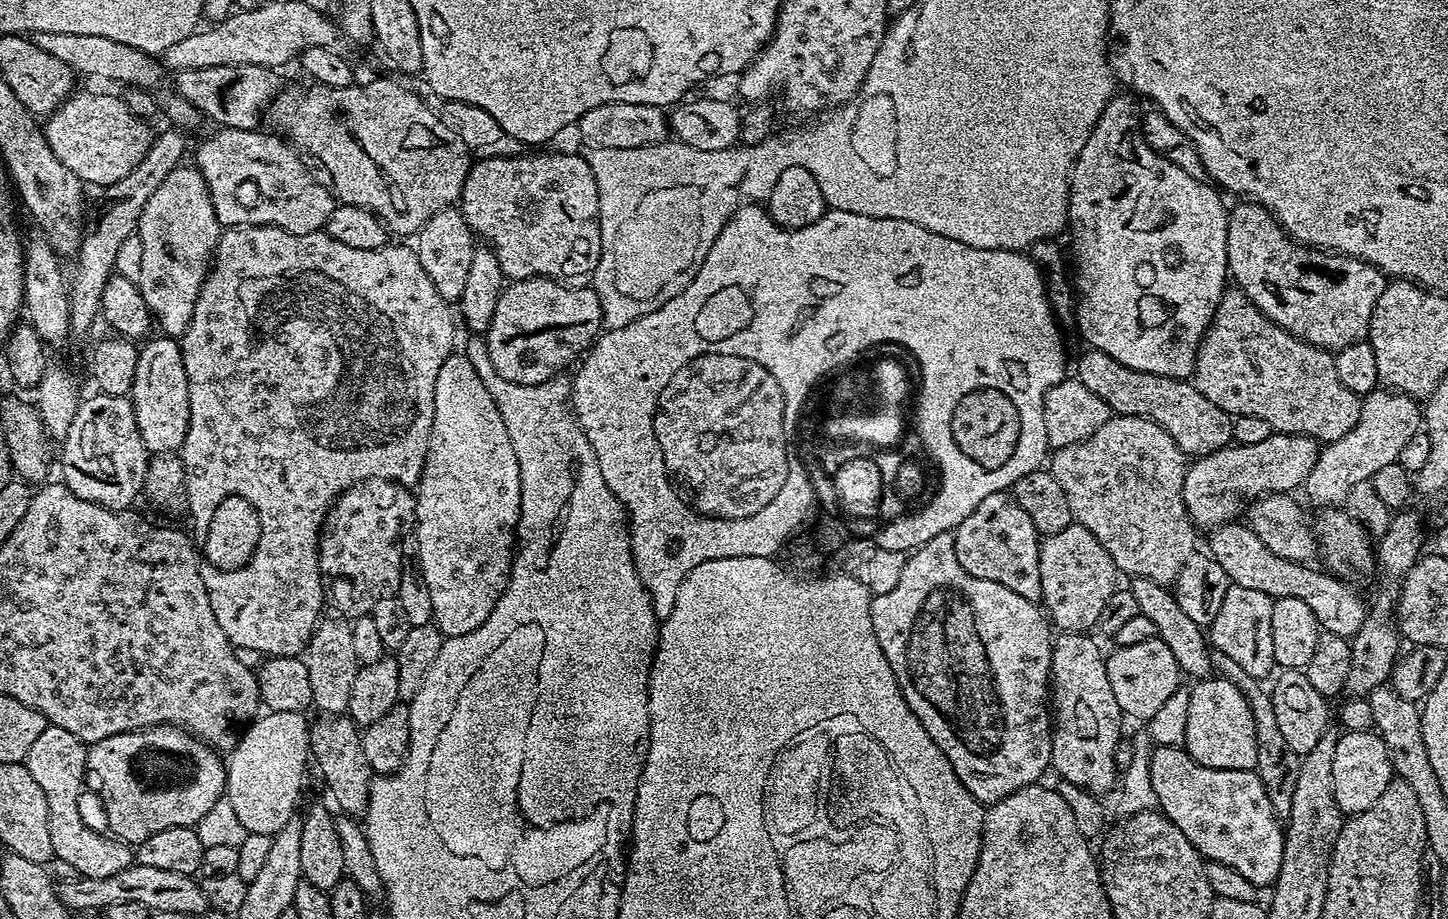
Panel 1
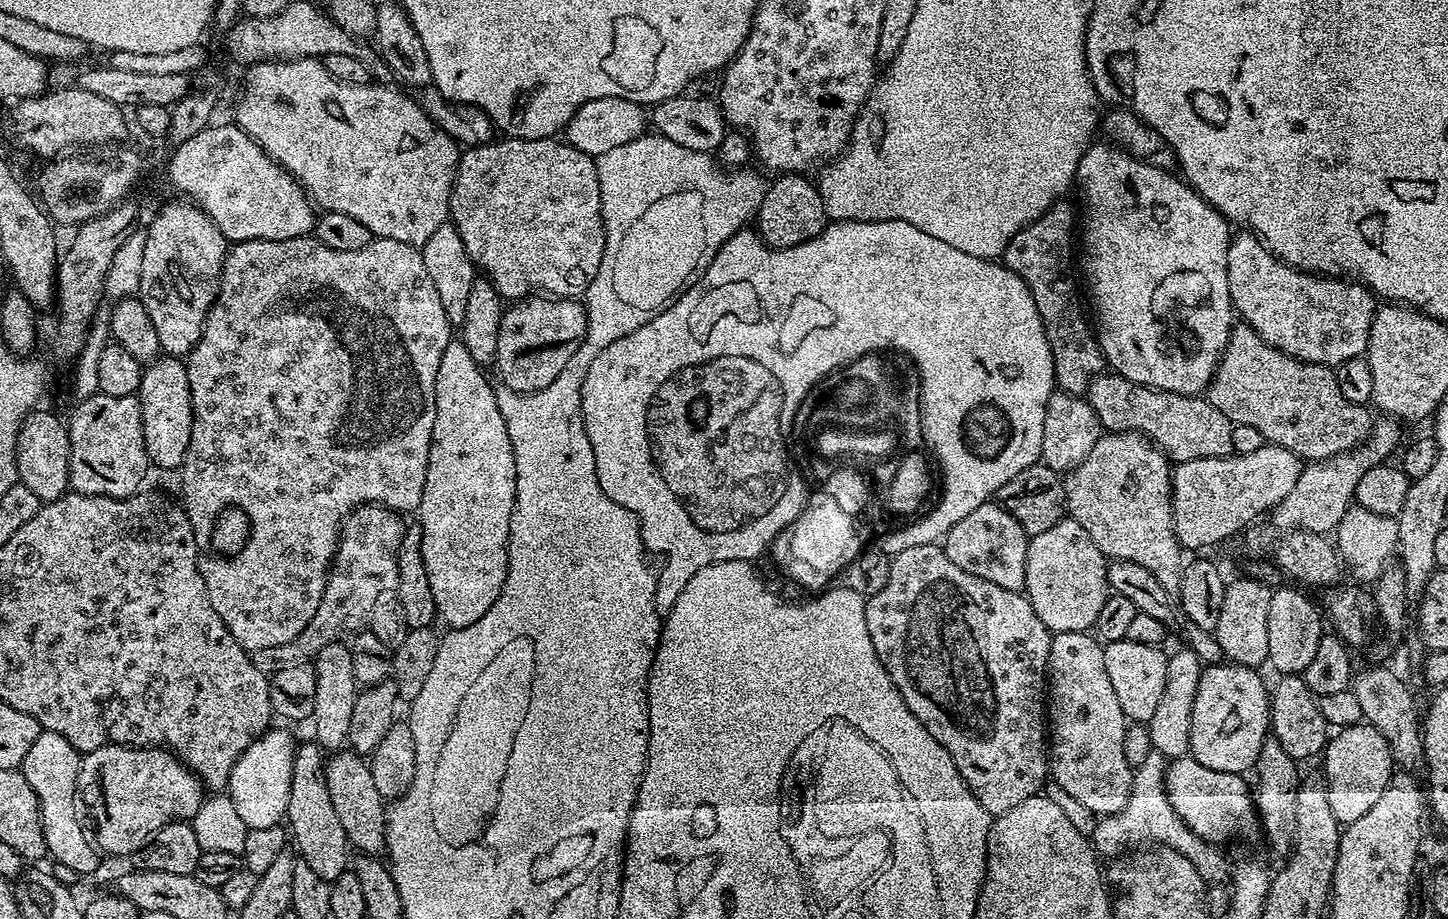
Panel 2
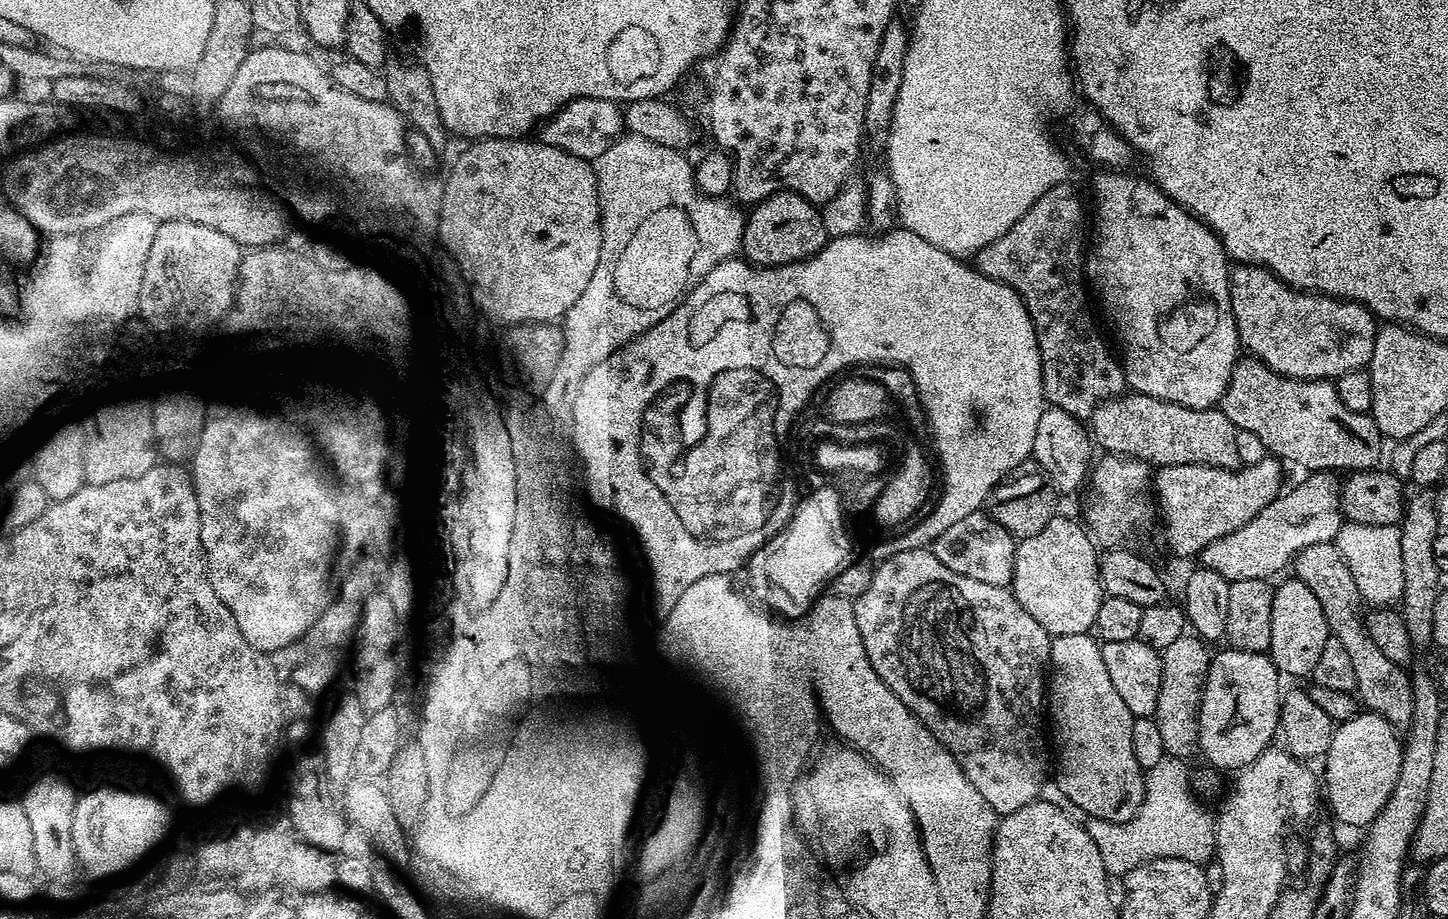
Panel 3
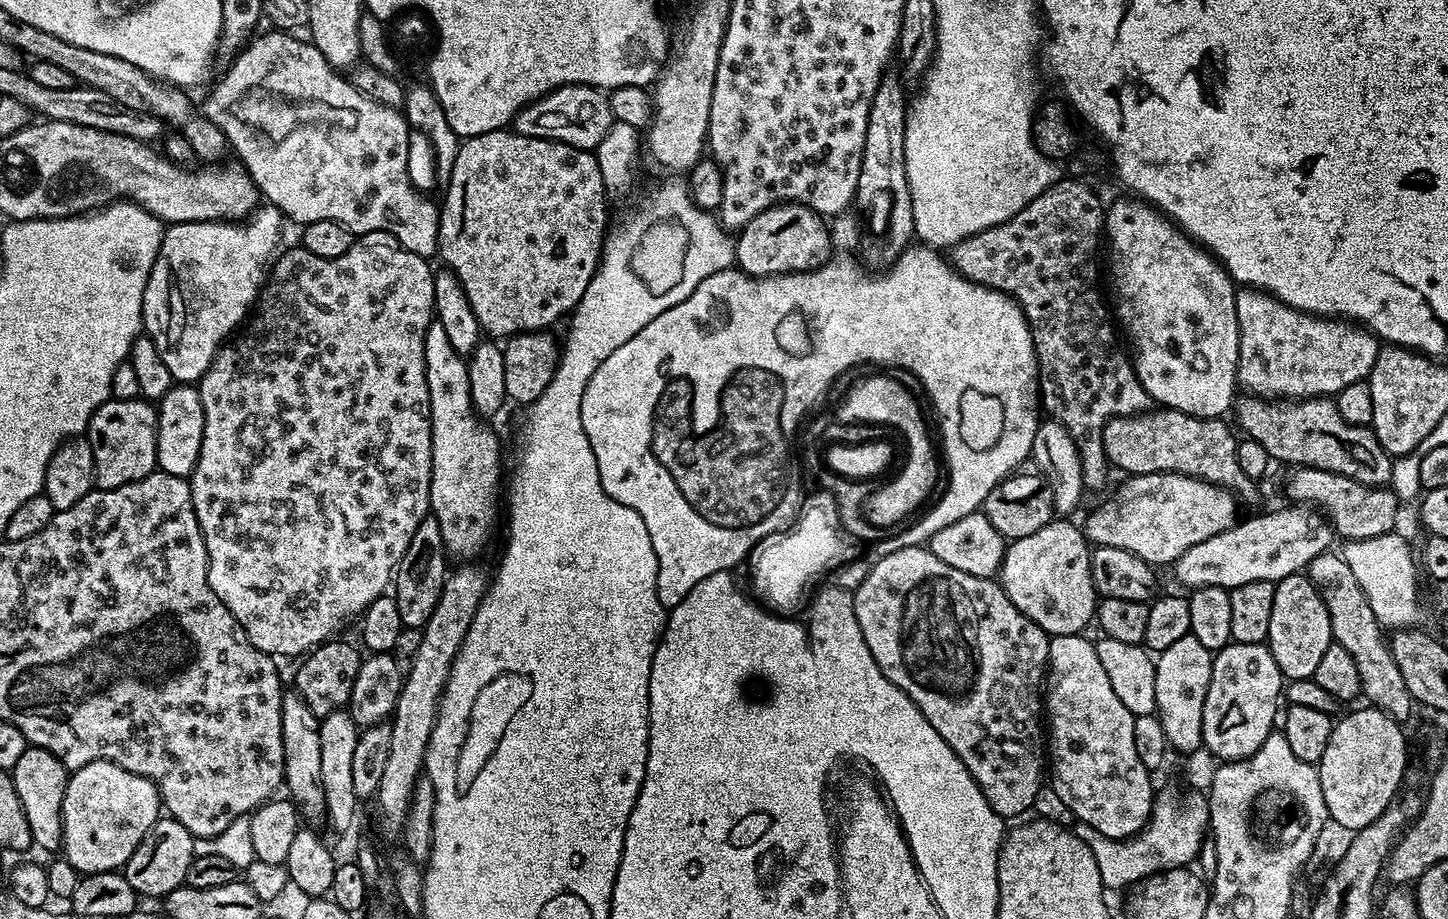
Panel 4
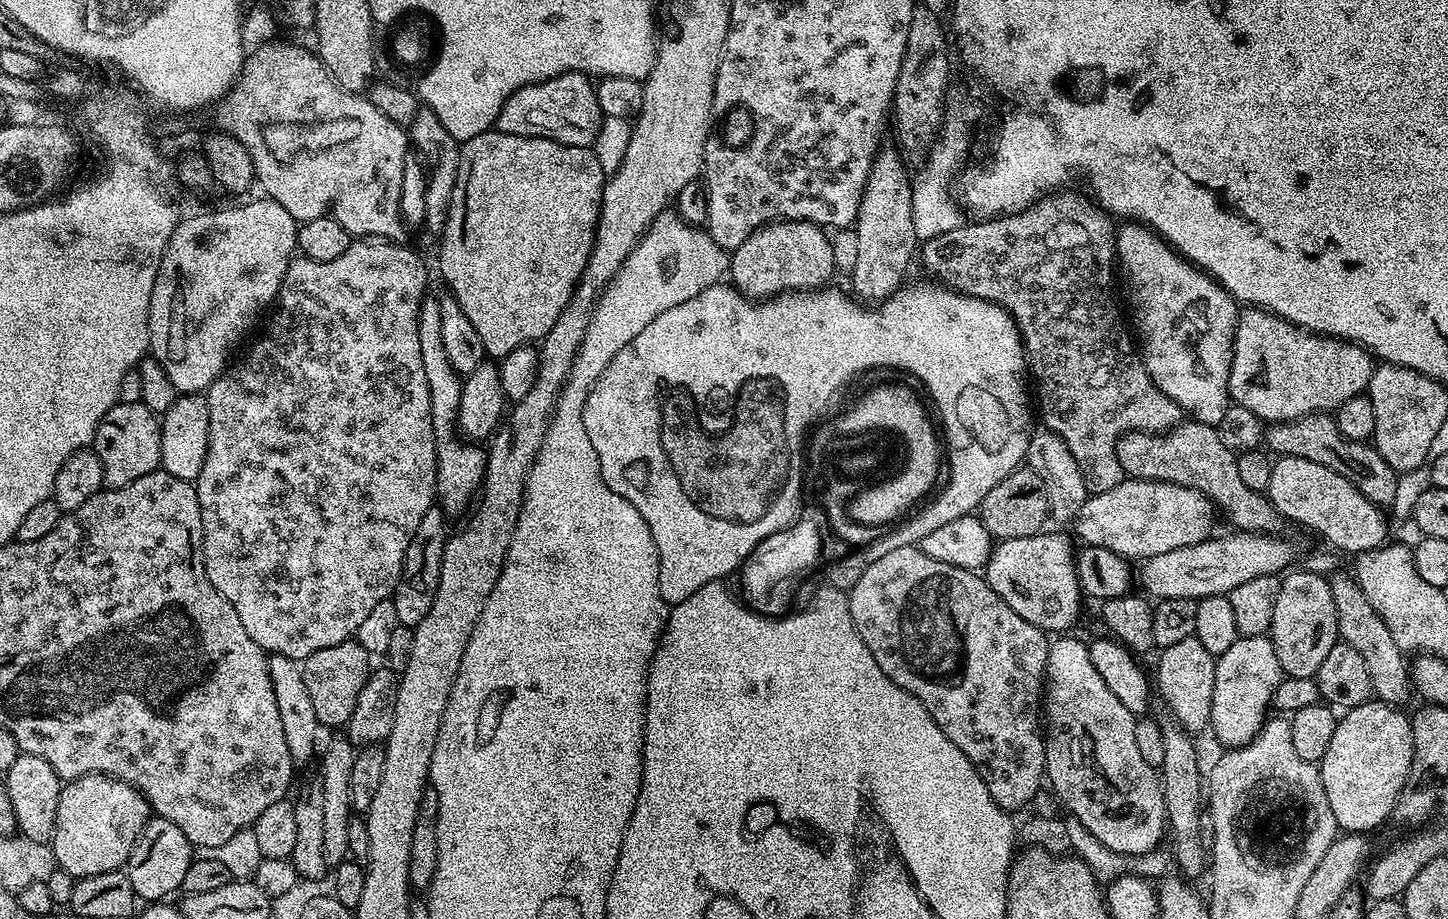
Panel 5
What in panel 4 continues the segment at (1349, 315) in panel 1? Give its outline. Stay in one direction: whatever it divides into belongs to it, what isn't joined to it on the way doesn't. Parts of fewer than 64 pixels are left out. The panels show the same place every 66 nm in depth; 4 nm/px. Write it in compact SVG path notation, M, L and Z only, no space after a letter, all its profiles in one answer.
M1240 290L1236 294L1236 313L1240 331L1240 364L1236 368L1239 387L1245 393L1261 398L1311 400L1335 398L1346 386L1359 380L1367 381L1382 347L1371 330L1344 318L1313 316L1286 306L1275 296L1259 290Z

